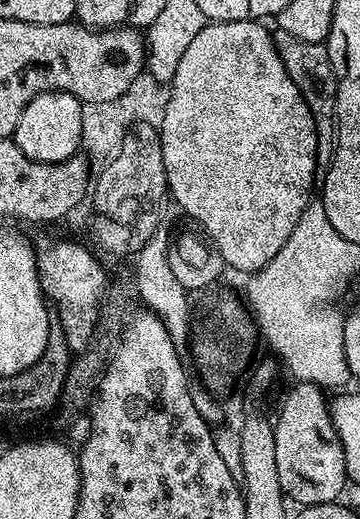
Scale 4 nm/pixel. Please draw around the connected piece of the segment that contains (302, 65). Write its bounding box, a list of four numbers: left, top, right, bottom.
[273,29,338,183]

